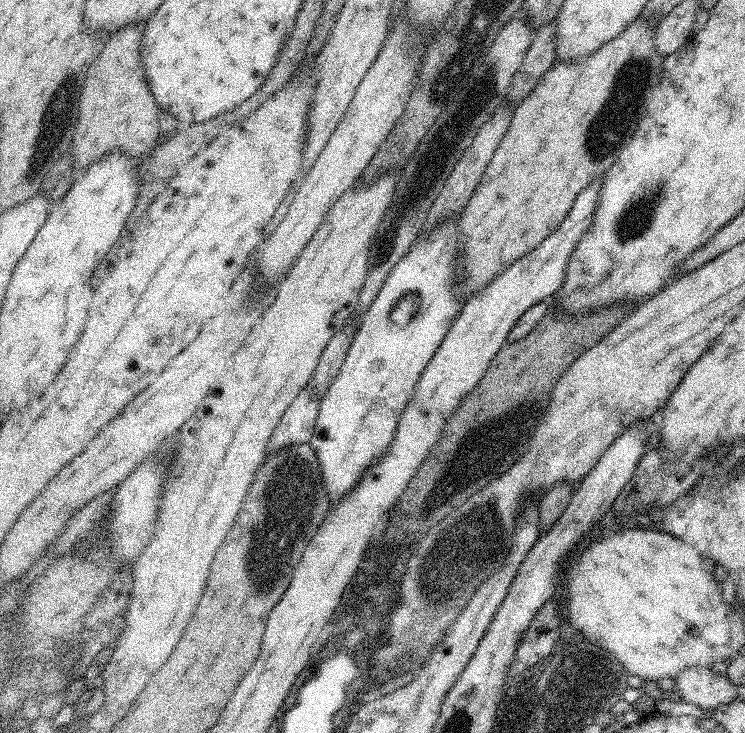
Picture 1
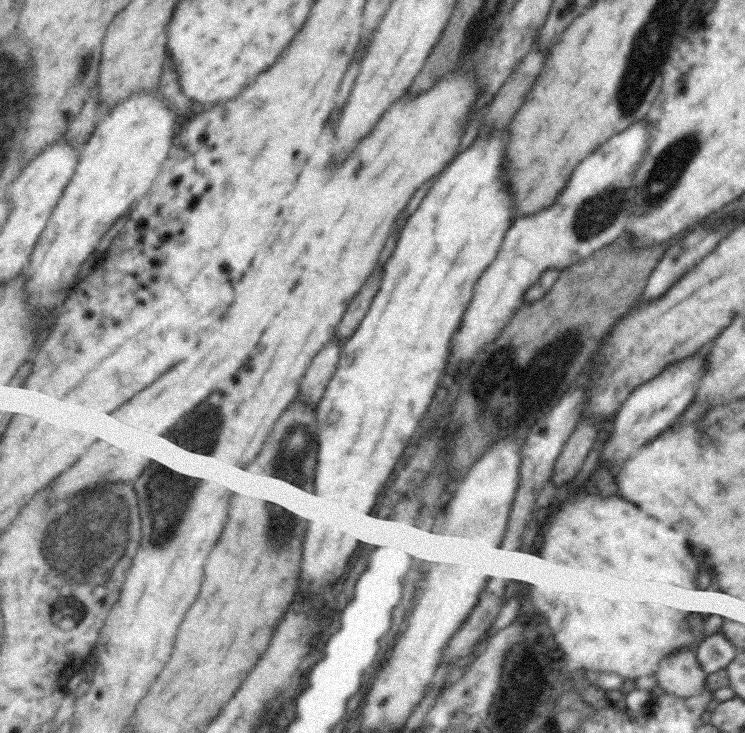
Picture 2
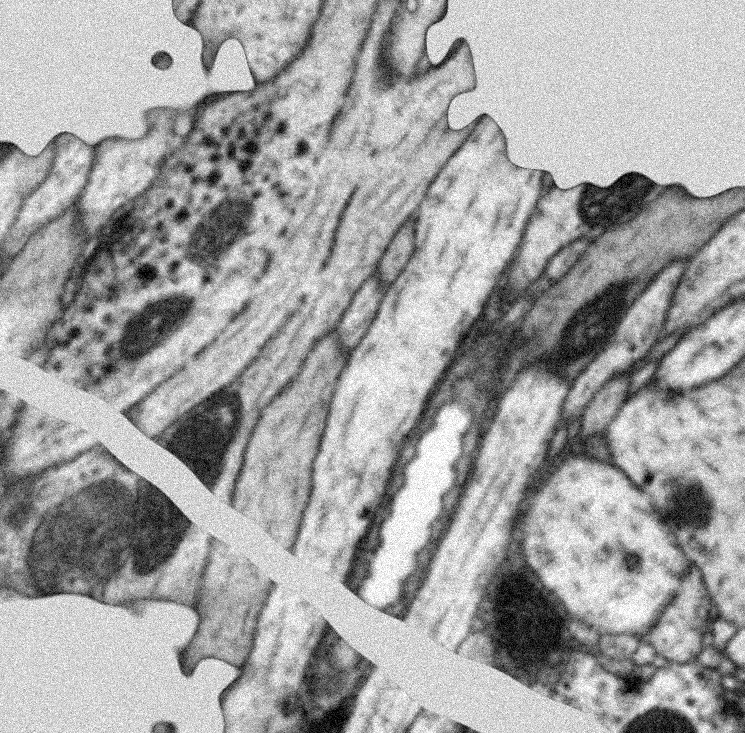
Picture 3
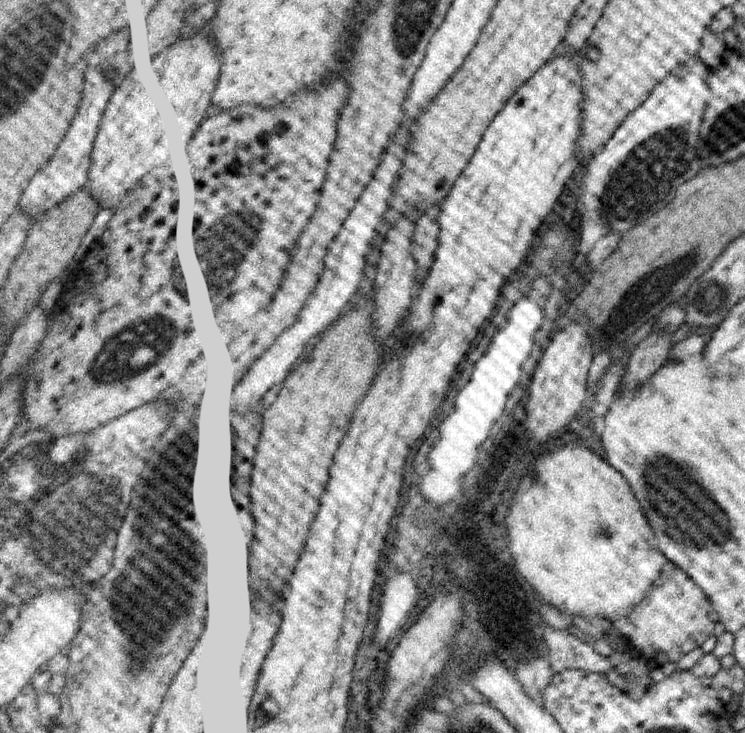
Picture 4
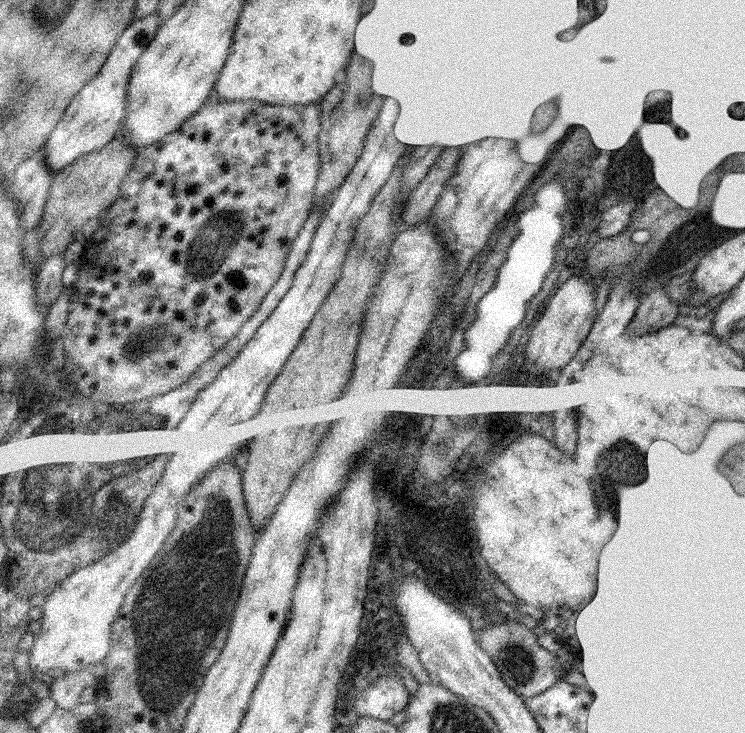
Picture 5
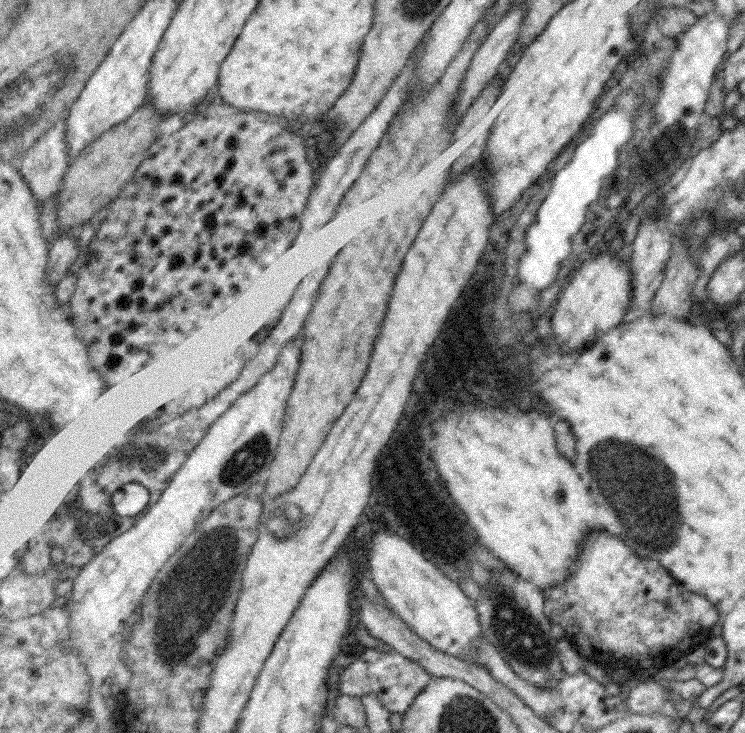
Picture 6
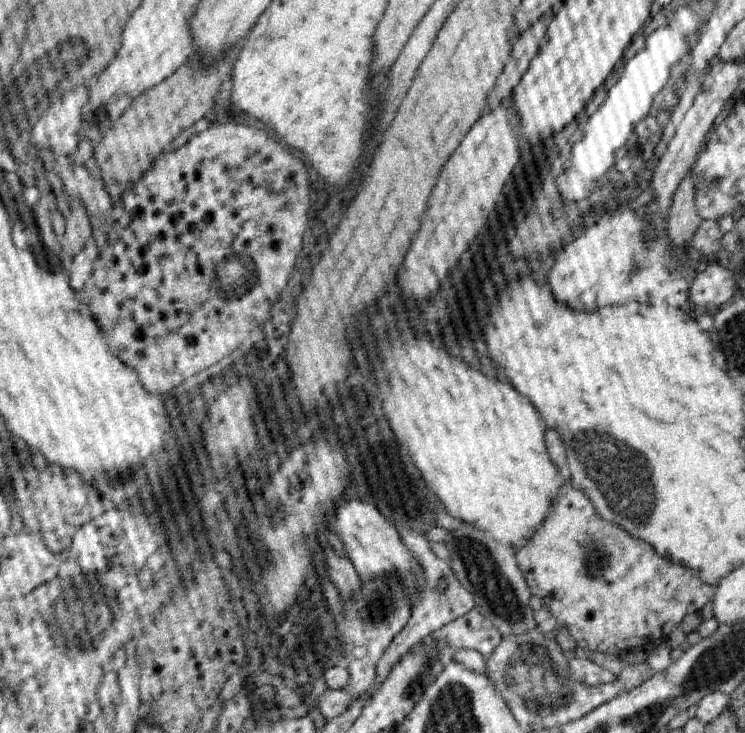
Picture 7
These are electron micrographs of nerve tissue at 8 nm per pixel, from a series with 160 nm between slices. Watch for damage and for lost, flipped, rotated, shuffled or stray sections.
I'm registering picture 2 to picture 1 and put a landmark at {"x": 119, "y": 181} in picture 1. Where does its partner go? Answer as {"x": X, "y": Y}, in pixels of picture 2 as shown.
{"x": 123, "y": 168}

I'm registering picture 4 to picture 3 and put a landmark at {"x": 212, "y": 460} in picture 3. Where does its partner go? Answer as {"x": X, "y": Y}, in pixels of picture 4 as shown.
{"x": 185, "y": 476}

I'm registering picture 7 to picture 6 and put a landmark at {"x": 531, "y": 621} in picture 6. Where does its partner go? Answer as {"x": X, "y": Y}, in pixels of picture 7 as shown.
{"x": 518, "y": 607}

